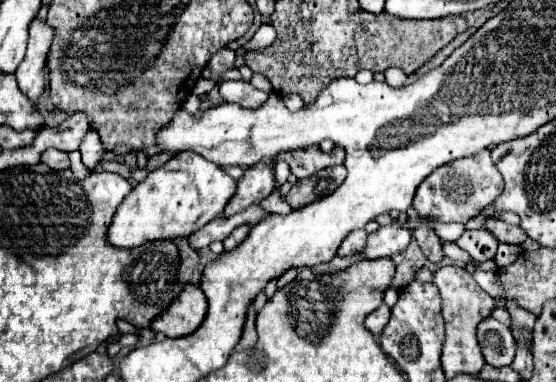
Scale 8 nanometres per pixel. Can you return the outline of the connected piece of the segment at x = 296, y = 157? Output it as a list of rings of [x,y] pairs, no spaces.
[[[313,145],[313,147],[295,149],[295,151],[285,151],[285,153],[277,155],[277,159],[285,159],[291,167],[291,173],[297,179],[305,179],[305,177],[311,177],[313,173],[317,173],[323,167],[341,165],[345,161],[345,149],[333,147],[333,151],[327,155],[317,145]]]

